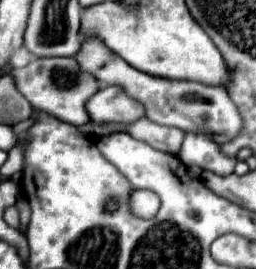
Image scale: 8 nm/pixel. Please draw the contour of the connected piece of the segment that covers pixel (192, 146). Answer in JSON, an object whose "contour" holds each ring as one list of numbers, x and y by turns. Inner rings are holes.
{"contour":[[186,133,184,151,180,151,178,157,186,167,196,165,216,175,230,175,234,173,234,165,236,165,236,159,222,155,218,145,210,137,200,133]]}

